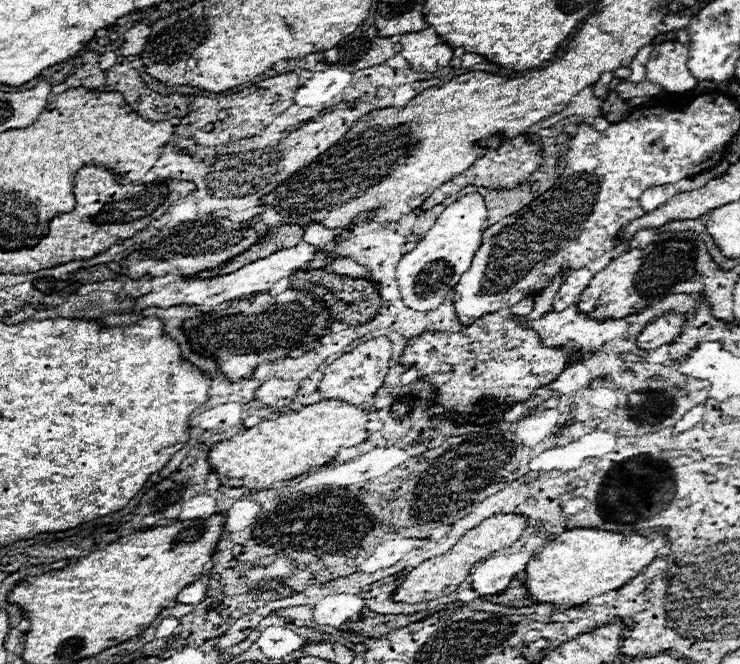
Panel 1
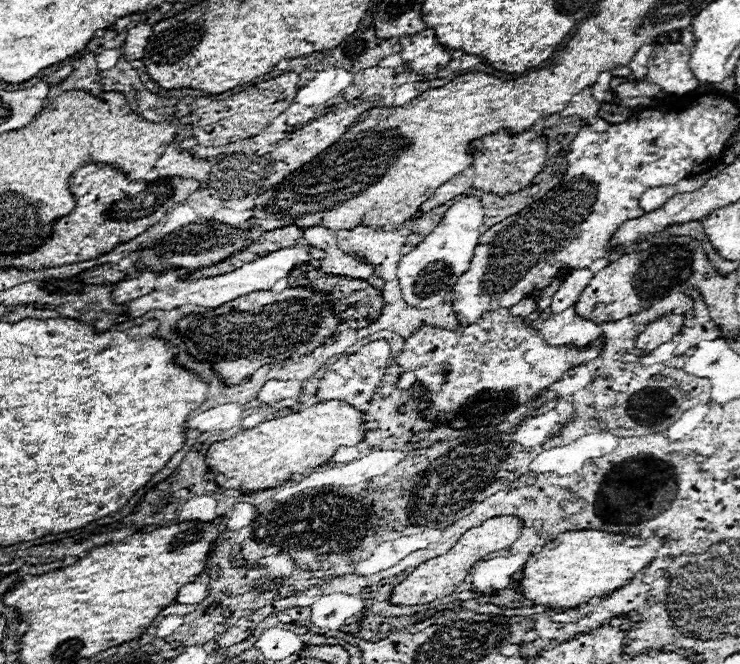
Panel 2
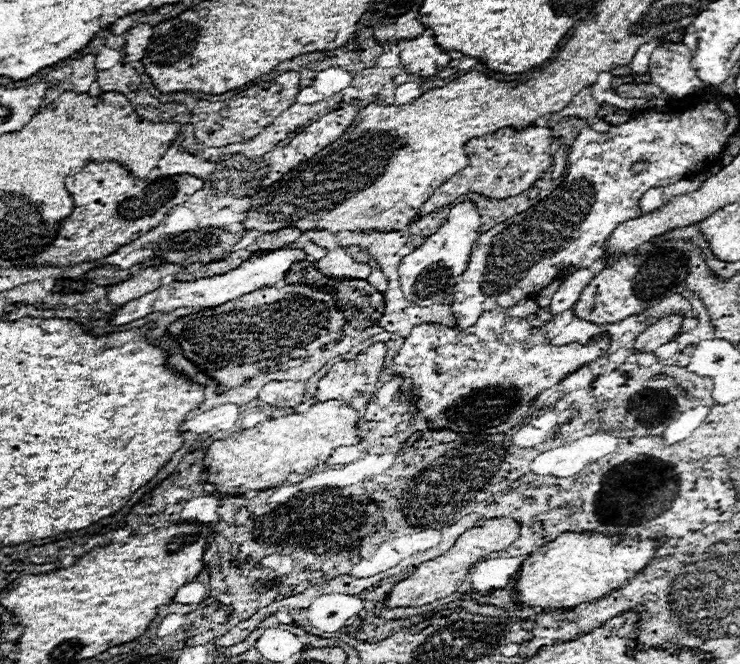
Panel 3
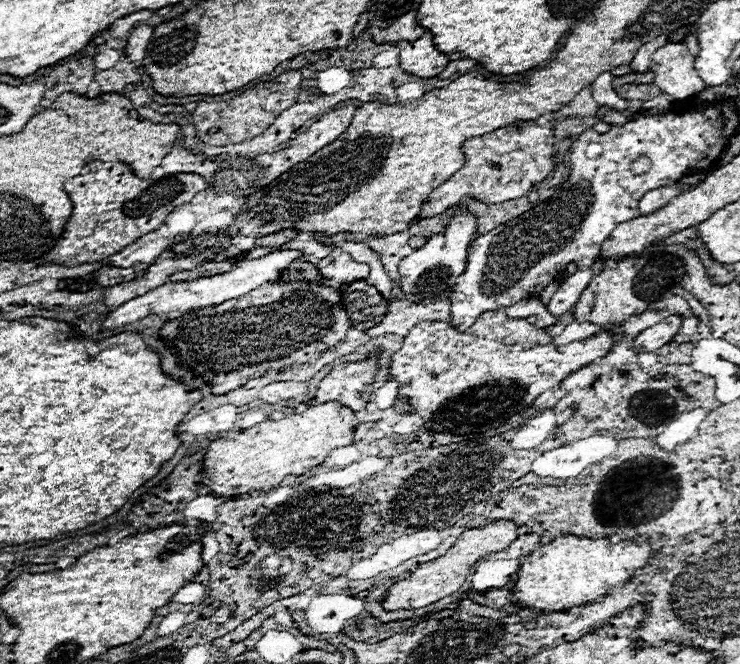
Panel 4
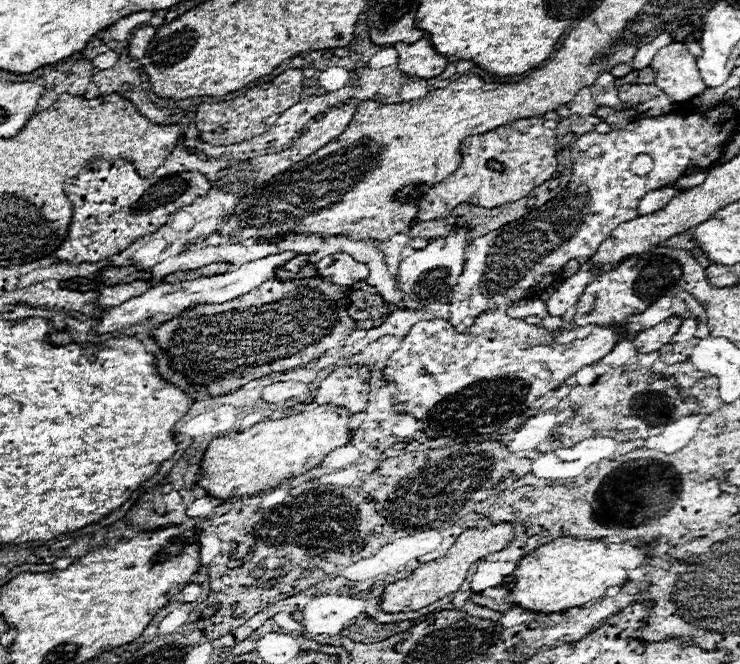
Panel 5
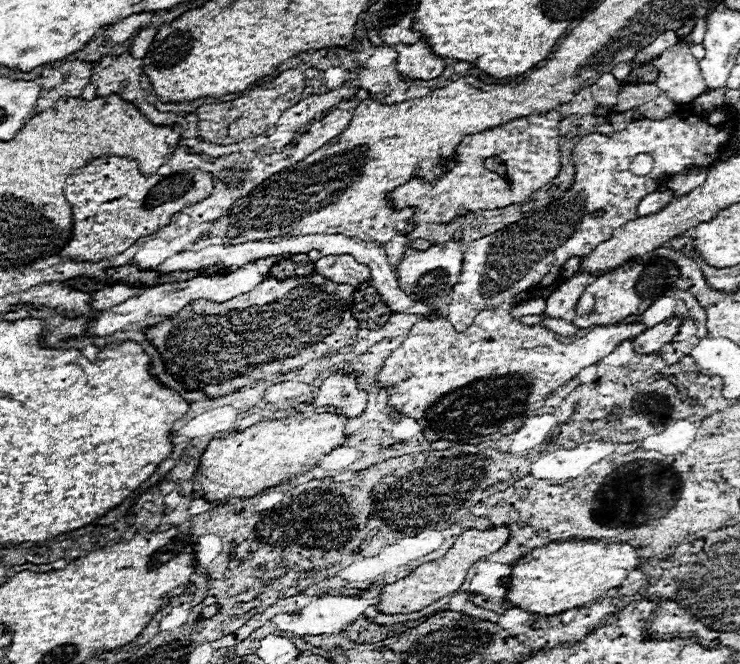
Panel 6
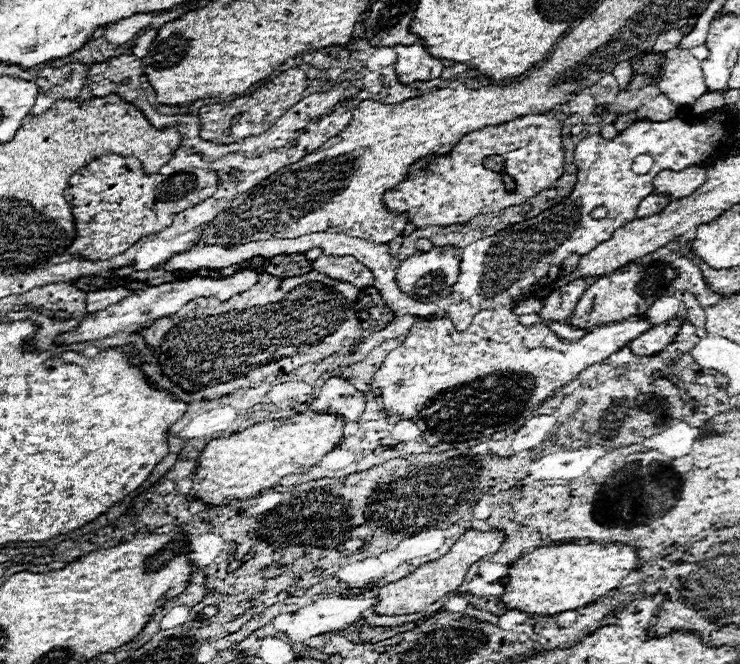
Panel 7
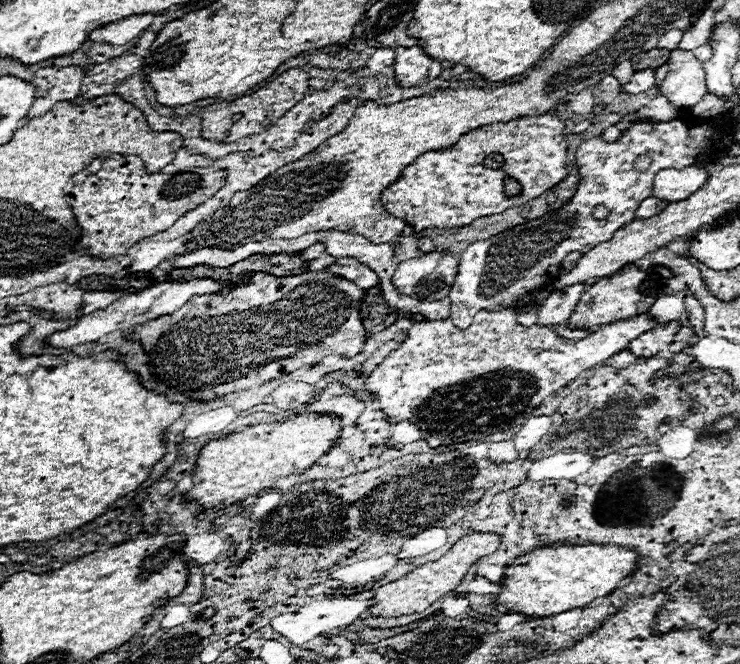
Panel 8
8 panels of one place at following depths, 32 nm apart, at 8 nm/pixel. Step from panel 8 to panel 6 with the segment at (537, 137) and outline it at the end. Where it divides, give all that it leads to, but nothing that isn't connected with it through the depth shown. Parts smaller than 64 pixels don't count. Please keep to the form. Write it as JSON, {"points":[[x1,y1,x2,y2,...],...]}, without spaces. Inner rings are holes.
{"points":[[532,114,528,118,516,118,508,124,464,136,454,152,454,168,446,170,444,176,434,180,412,178,412,182,402,184,392,194,388,202,394,208,414,208,412,224,450,224,458,218,466,218,476,210,496,210,510,204,526,202,536,190,550,184,560,172,560,134,558,120,550,120,544,114],[498,156,506,166,504,180,498,172,484,166,486,158]]}

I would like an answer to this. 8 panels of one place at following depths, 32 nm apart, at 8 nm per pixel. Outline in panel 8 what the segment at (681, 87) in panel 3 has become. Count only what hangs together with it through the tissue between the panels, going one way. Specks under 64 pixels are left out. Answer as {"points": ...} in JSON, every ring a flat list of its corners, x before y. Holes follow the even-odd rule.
{"points":[[684,50,670,52,670,72,660,86,660,92,676,104,676,108,692,108,706,94,706,72,702,62]]}

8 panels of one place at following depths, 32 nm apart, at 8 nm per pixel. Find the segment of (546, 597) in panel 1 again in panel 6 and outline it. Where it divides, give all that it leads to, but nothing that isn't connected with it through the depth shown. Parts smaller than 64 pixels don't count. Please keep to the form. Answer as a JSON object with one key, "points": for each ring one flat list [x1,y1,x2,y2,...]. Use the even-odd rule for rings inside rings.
{"points":[[552,542,522,556,512,572,504,600,510,608,520,608,532,614,560,614,570,608,580,608,588,602,604,598,608,590,618,588,634,566,640,564,638,550,630,544,608,542]]}

